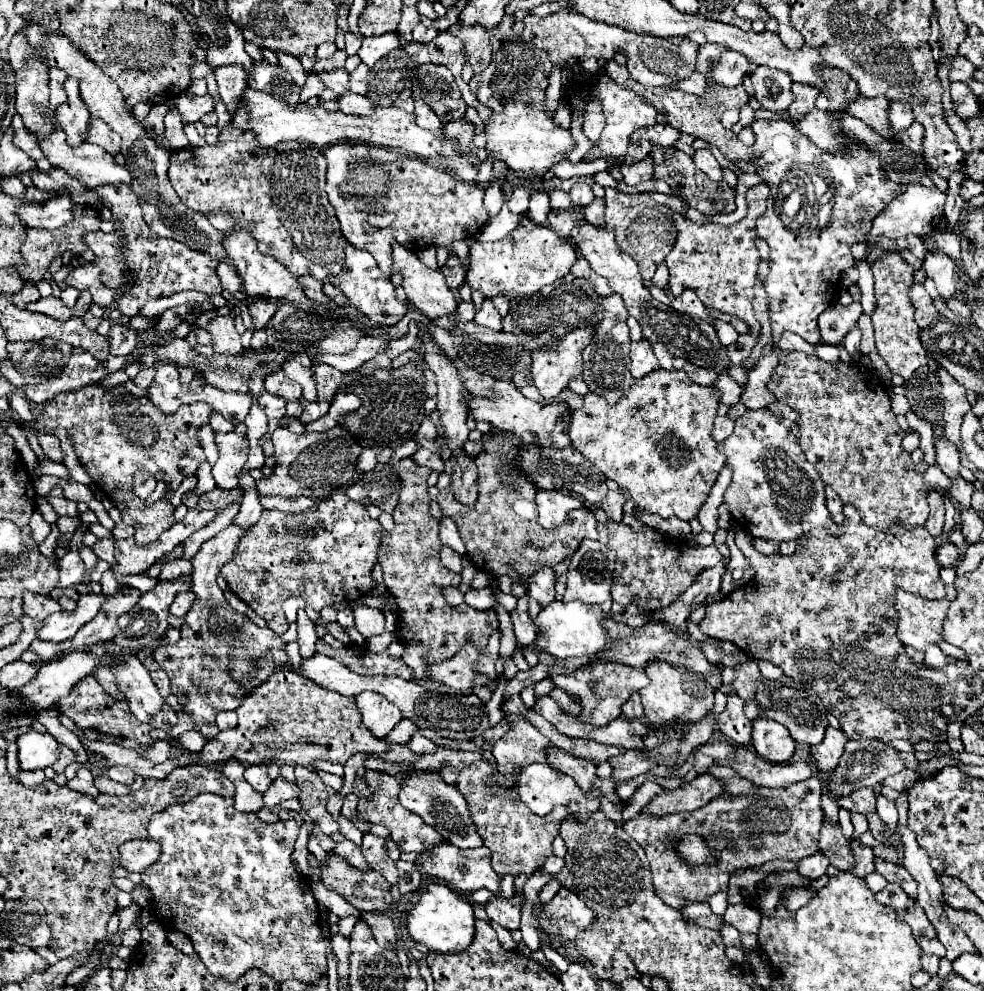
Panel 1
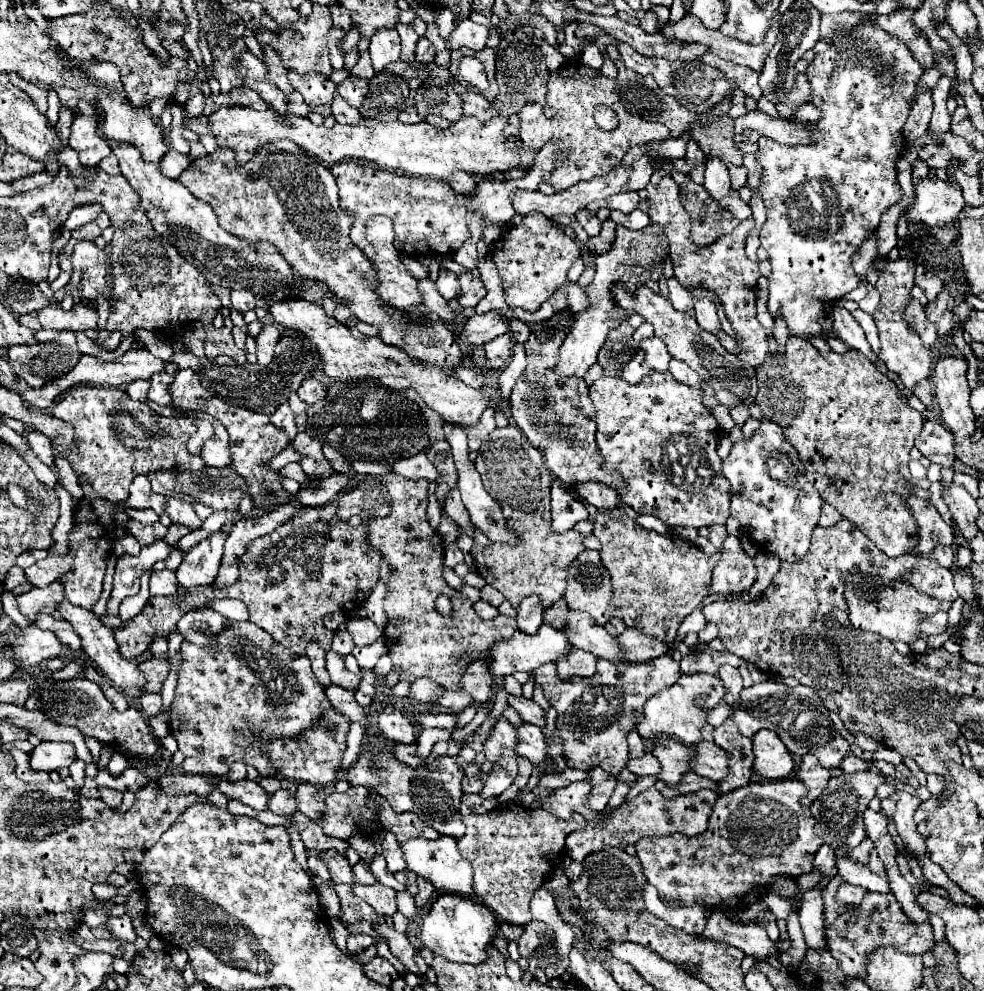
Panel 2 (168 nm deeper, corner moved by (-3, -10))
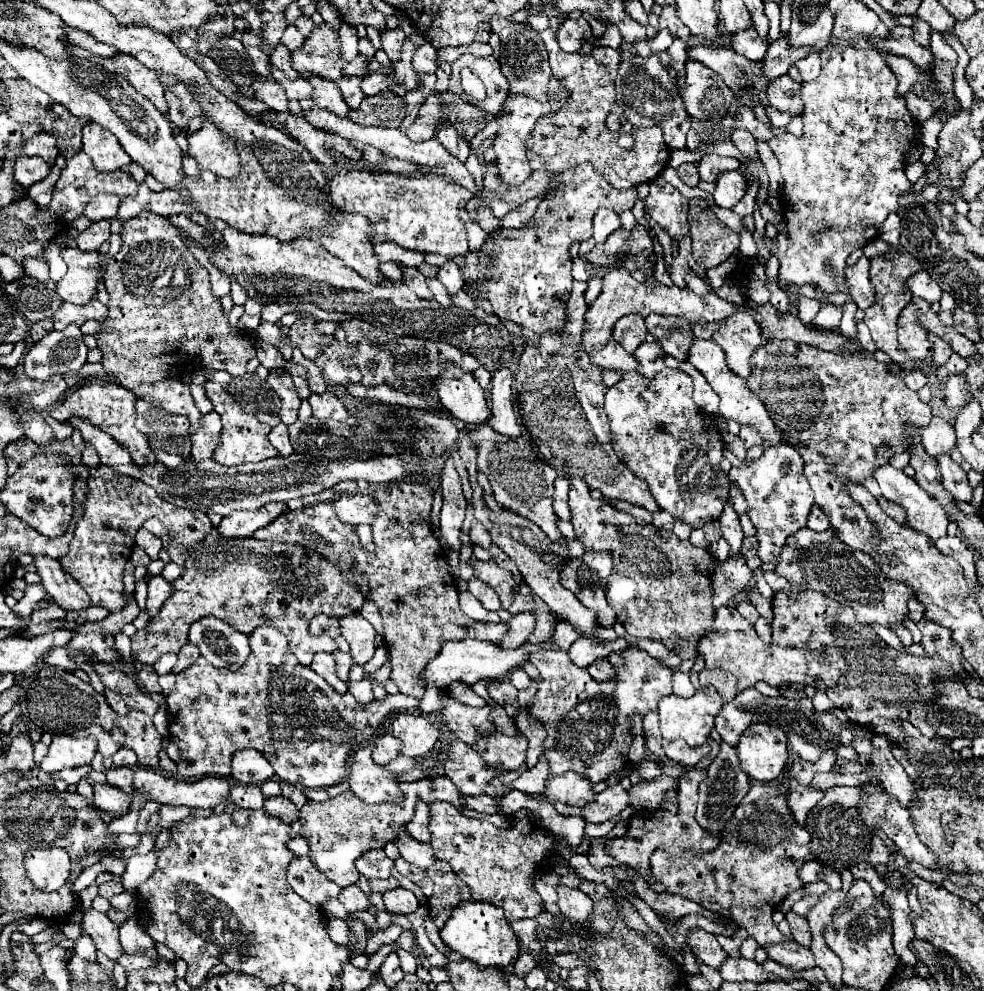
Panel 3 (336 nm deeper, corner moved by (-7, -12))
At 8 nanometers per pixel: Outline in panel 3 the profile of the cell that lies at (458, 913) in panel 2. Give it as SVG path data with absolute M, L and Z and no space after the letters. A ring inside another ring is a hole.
M462 902L452 910L452 916L448 918L448 922L444 924L444 928L440 930L440 938L442 942L458 952L460 956L472 960L474 964L486 968L486 966L508 966L510 962L514 962L520 954L518 948L518 938L512 932L510 924L504 918L502 908L492 906L488 902Z

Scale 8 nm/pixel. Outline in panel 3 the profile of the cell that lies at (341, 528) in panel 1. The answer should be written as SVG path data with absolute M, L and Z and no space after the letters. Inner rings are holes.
M212 528L212 532L206 536L204 542L196 544L194 548L186 550L186 562L184 572L176 580L176 592L164 602L162 610L148 620L148 624L138 630L132 636L132 658L140 664L154 664L160 654L164 652L178 652L188 642L188 626L196 622L202 616L216 616L230 626L234 626L242 634L250 634L256 626L268 624L278 628L286 634L288 646L292 654L308 666L312 662L312 656L316 652L334 652L338 650L336 642L330 638L320 638L308 632L308 624L316 614L328 614L328 616L346 616L352 612L358 612L364 604L364 596L358 590L358 586L348 584L346 574L342 574L340 566L332 566L330 560L326 560L322 554L306 550L298 544L290 542L268 542L268 540L254 540L254 538L240 538L240 540L222 540L218 536L218 530Z

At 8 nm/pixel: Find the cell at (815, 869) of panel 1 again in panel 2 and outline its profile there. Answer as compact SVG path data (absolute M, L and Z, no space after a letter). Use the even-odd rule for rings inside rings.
M812 888L804 894L800 906L800 924L808 948L822 952L826 948L826 940L824 940L824 902L820 888Z

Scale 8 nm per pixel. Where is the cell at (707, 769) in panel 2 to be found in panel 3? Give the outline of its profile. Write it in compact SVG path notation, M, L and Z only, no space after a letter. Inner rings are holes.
M676 740L676 742L662 742L662 750L668 758L692 768L696 766L702 758L706 758L710 754L710 744L704 744L704 746L698 746L698 748L692 748L688 746L686 742L682 740Z

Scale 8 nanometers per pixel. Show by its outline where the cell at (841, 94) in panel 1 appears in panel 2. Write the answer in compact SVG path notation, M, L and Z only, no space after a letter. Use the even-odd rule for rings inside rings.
M868 16L862 18L862 22L850 32L850 34L840 34L836 32L834 38L830 40L820 40L816 46L814 46L814 62L806 68L806 78L810 80L810 90L812 94L808 96L806 102L810 102L812 106L816 106L820 112L822 112L822 118L812 124L812 142L810 144L800 144L800 146L780 146L778 142L774 140L766 140L766 138L760 138L758 140L758 148L760 148L760 156L758 156L758 164L762 166L762 182L760 182L760 194L762 194L762 200L768 208L768 218L760 230L760 242L762 246L766 248L768 252L768 260L772 264L772 272L768 276L768 290L770 290L770 300L768 300L768 310L772 316L782 316L786 322L788 322L788 328L794 336L800 336L800 338L808 338L808 336L818 336L822 332L820 328L820 314L828 308L828 306L834 306L836 300L840 300L842 296L846 296L850 290L858 288L860 284L860 278L854 274L852 270L852 254L860 248L860 244L878 228L880 224L880 216L890 208L894 206L896 202L902 200L904 192L896 180L896 160L904 154L906 150L906 138L902 134L902 128L906 124L906 118L910 114L910 102L912 102L912 94L914 94L914 88L916 88L916 82L920 80L920 76L924 74L922 66L912 58L910 50L896 38L896 36L890 36L888 32L884 32L880 26L876 26ZM886 70L892 70L894 72L894 78L890 84L882 84L882 74Z

